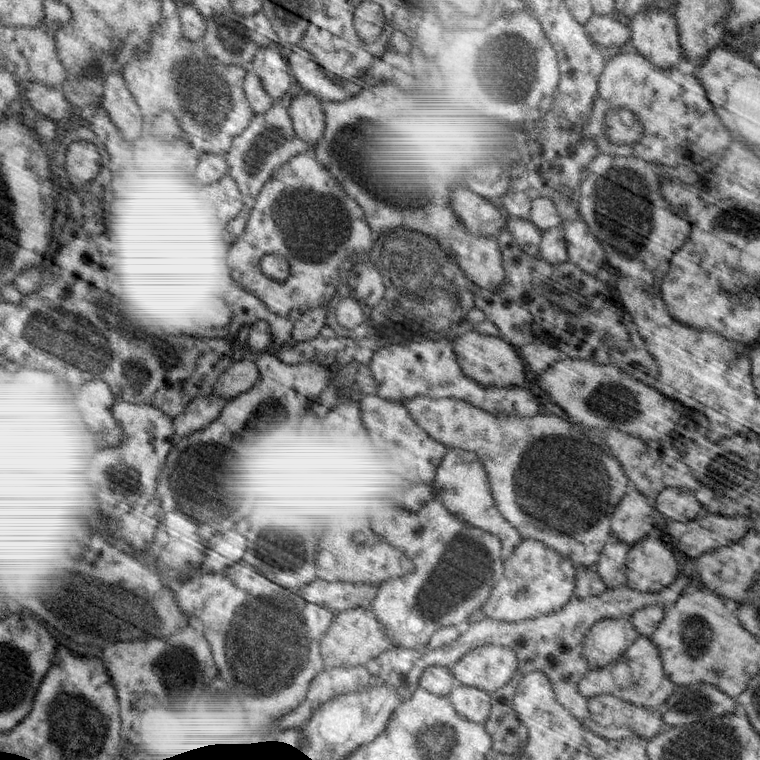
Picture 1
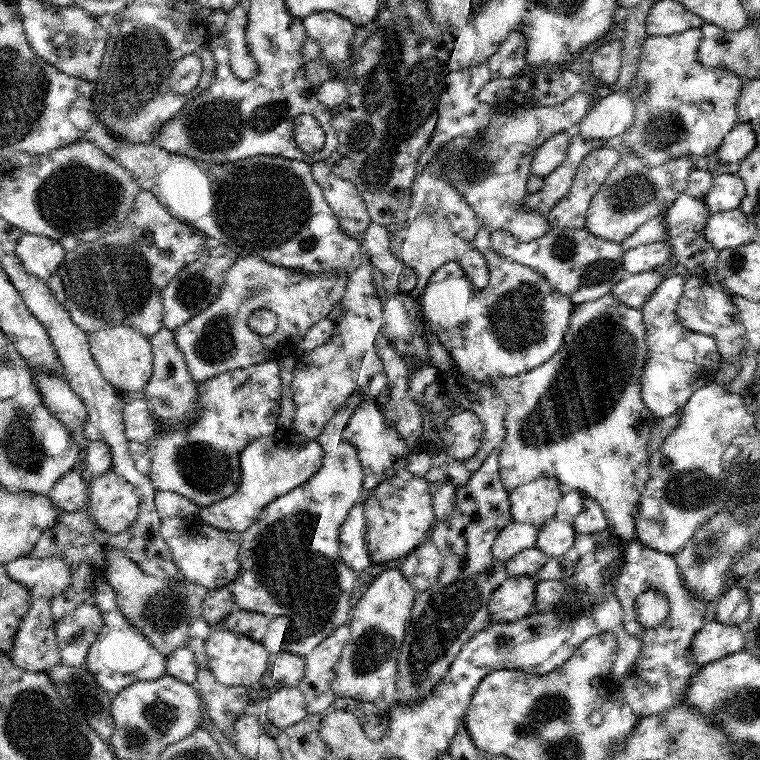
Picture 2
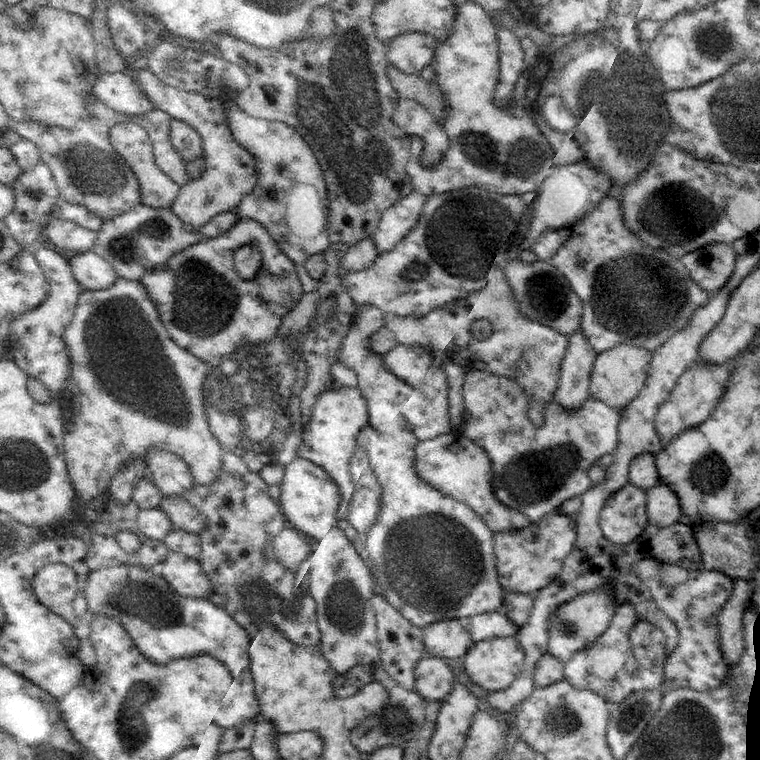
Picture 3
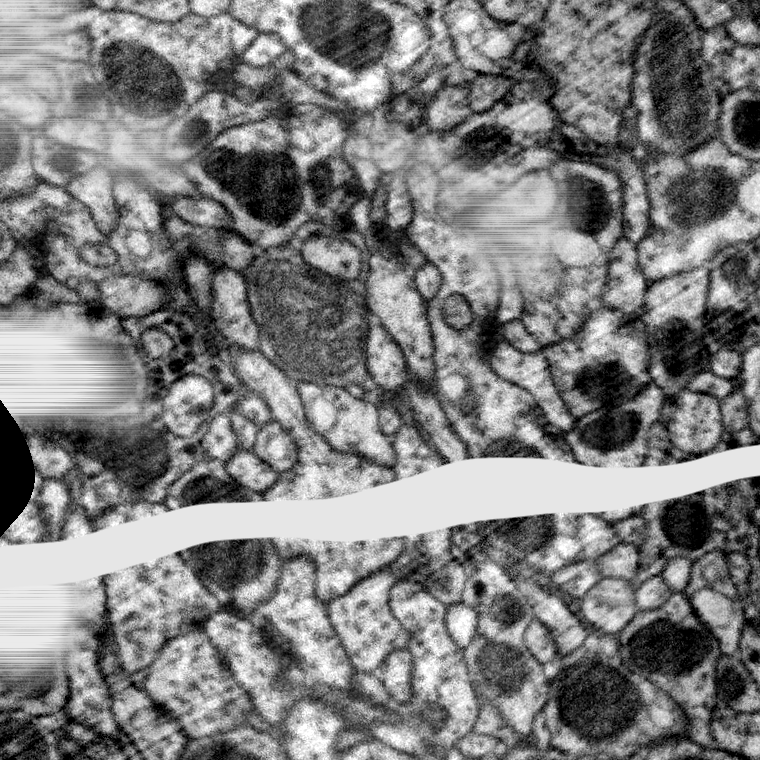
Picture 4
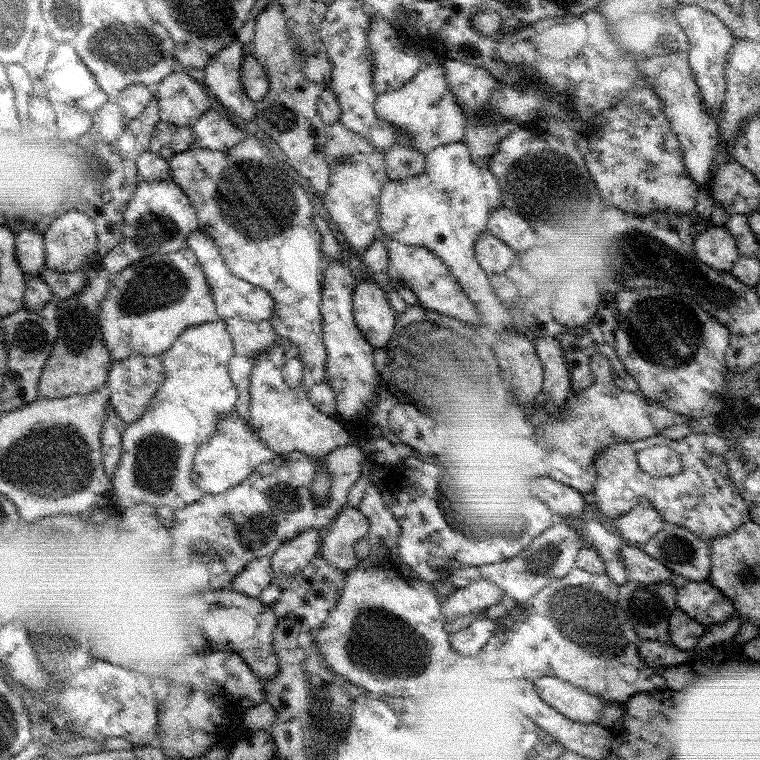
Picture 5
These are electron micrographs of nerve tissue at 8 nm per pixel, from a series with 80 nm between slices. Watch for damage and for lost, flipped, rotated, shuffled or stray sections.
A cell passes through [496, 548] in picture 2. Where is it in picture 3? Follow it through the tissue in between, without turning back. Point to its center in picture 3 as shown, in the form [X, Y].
[186, 518]

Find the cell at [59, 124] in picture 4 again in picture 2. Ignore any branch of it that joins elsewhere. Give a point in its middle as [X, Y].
[646, 258]

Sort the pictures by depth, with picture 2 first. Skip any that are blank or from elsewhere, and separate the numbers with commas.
2, 3, 1, 5, 4

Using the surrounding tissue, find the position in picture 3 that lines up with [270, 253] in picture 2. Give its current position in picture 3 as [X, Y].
[462, 284]

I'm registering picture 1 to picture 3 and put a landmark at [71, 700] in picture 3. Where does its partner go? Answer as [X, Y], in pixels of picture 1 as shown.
[732, 163]

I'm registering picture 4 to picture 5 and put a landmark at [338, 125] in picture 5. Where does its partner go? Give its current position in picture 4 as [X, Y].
[448, 608]

